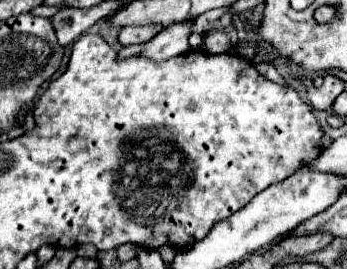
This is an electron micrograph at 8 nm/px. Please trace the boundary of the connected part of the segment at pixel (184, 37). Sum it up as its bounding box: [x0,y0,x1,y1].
[120,18,196,60]

